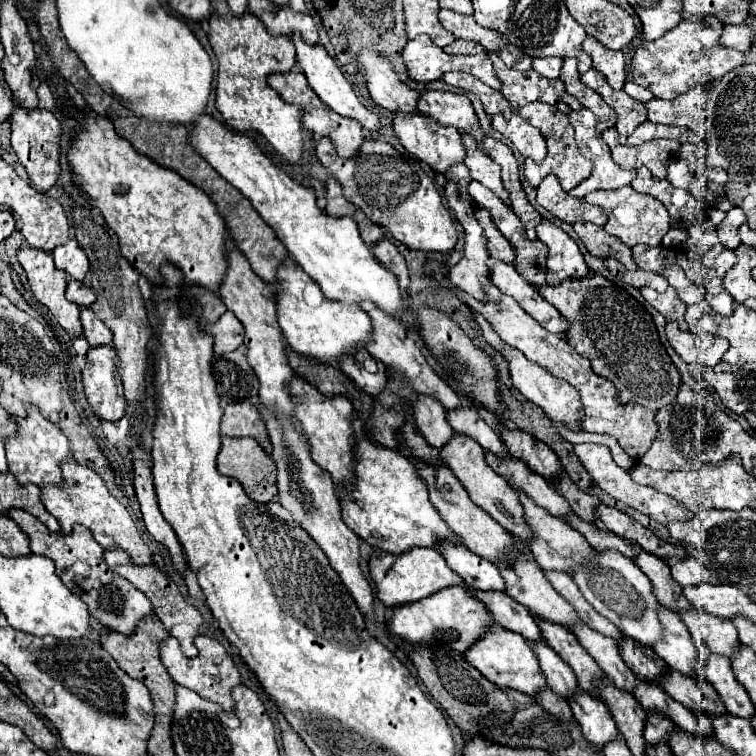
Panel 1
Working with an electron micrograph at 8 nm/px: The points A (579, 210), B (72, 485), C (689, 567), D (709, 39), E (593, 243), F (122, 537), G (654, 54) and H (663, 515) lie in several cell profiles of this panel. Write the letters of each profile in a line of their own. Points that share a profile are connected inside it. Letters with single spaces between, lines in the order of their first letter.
A
B F
C
D G
E
H

